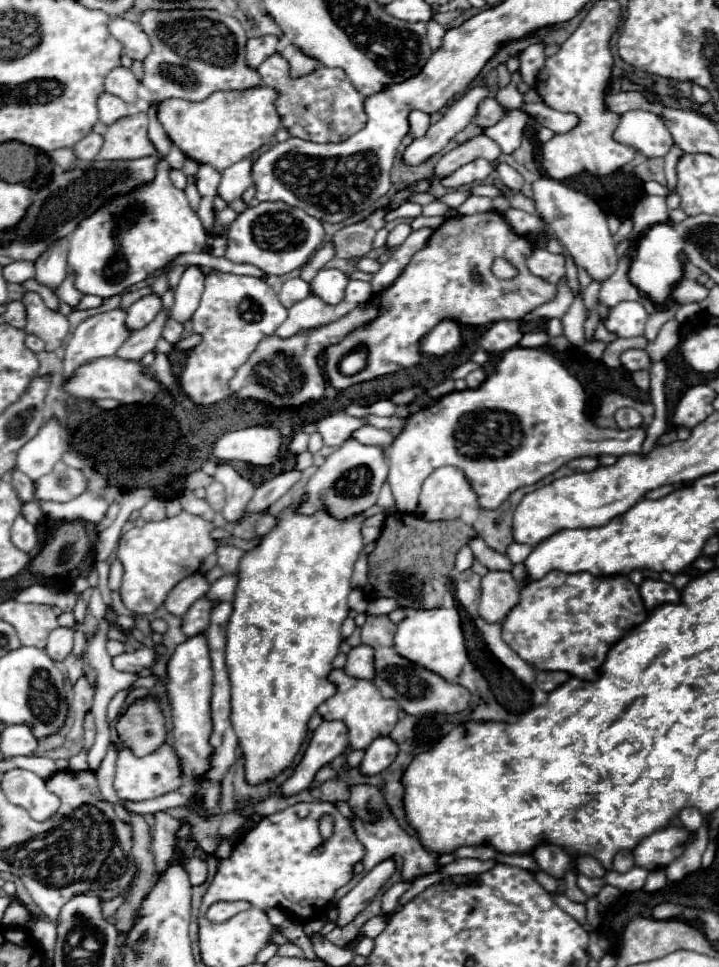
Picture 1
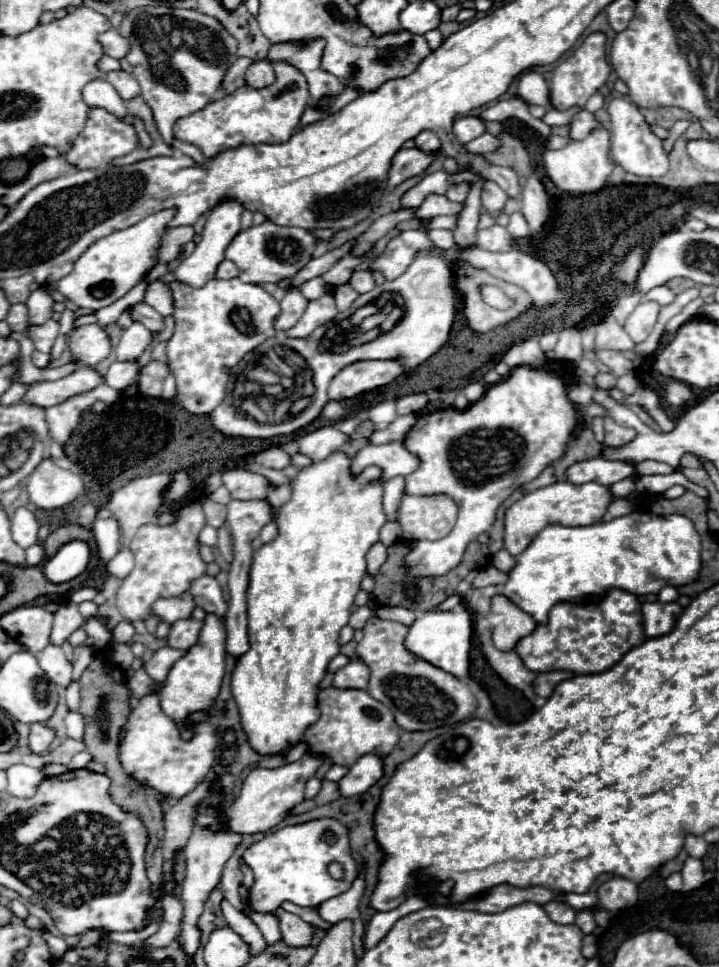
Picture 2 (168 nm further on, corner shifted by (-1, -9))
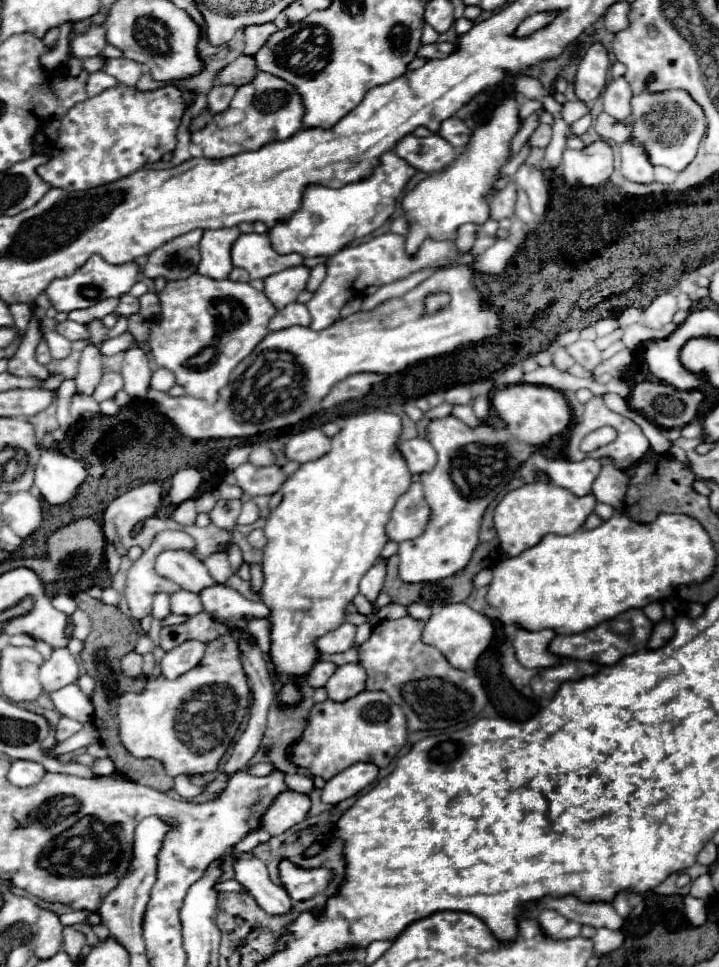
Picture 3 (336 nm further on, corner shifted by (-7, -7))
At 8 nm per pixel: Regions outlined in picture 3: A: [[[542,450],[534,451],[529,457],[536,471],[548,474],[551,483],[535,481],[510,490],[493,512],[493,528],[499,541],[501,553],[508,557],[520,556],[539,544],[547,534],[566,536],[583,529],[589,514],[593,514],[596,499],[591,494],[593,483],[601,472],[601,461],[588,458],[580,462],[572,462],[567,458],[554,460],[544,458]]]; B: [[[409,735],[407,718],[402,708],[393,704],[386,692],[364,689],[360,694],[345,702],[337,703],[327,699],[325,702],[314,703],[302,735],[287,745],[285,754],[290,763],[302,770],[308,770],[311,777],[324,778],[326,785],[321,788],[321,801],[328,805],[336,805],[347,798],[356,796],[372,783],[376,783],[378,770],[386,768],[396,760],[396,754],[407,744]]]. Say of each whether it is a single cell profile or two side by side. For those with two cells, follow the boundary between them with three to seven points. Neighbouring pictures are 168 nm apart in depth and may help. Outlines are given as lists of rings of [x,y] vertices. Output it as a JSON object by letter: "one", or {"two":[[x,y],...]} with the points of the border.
{"A":{"two":[[551,483],[565,487],[578,497],[590,493]]},"B":{"two":[[379,768],[370,761],[357,761],[338,771],[326,781]]}}

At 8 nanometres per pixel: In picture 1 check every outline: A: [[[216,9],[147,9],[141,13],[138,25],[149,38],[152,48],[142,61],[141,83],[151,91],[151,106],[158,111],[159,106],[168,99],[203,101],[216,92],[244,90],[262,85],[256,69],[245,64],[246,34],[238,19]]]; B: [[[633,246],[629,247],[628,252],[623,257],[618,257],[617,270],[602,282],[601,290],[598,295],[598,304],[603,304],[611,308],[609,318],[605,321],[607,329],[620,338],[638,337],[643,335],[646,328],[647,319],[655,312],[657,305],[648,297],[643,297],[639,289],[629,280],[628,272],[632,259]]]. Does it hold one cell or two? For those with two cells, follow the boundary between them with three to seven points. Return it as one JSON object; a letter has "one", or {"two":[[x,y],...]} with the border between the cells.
{"A":"one","B":{"two":[[611,308],[623,300],[639,300],[649,314]]}}

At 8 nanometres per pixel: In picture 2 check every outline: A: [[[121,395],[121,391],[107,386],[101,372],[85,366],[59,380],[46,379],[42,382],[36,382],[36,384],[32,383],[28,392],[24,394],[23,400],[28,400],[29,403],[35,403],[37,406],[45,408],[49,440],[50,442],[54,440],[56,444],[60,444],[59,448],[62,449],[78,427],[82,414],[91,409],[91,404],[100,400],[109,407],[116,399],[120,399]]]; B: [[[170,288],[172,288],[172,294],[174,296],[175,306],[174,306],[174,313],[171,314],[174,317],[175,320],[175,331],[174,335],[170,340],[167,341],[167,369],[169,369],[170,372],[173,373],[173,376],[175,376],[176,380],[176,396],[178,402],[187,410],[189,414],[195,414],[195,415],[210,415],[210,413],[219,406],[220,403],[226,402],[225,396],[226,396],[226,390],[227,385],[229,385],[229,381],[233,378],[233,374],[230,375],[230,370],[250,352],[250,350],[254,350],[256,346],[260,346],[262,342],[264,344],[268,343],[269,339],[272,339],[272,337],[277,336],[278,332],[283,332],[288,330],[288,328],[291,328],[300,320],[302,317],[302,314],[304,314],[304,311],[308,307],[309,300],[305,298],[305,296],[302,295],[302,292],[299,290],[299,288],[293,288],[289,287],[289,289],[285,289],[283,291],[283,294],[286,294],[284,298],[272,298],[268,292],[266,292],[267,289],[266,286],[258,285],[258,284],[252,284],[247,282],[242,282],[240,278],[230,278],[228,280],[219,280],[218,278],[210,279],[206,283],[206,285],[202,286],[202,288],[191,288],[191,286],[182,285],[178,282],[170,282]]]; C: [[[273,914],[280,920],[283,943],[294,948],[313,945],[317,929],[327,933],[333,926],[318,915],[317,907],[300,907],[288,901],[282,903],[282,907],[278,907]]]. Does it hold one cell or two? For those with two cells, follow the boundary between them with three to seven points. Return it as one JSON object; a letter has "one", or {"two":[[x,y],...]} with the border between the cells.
{"A":{"two":[[104,383],[88,392],[78,393],[45,409]]},"B":{"two":[[279,300],[280,315],[275,321],[278,331]]},"C":{"two":[[280,907],[298,916],[302,916],[317,928]]}}

